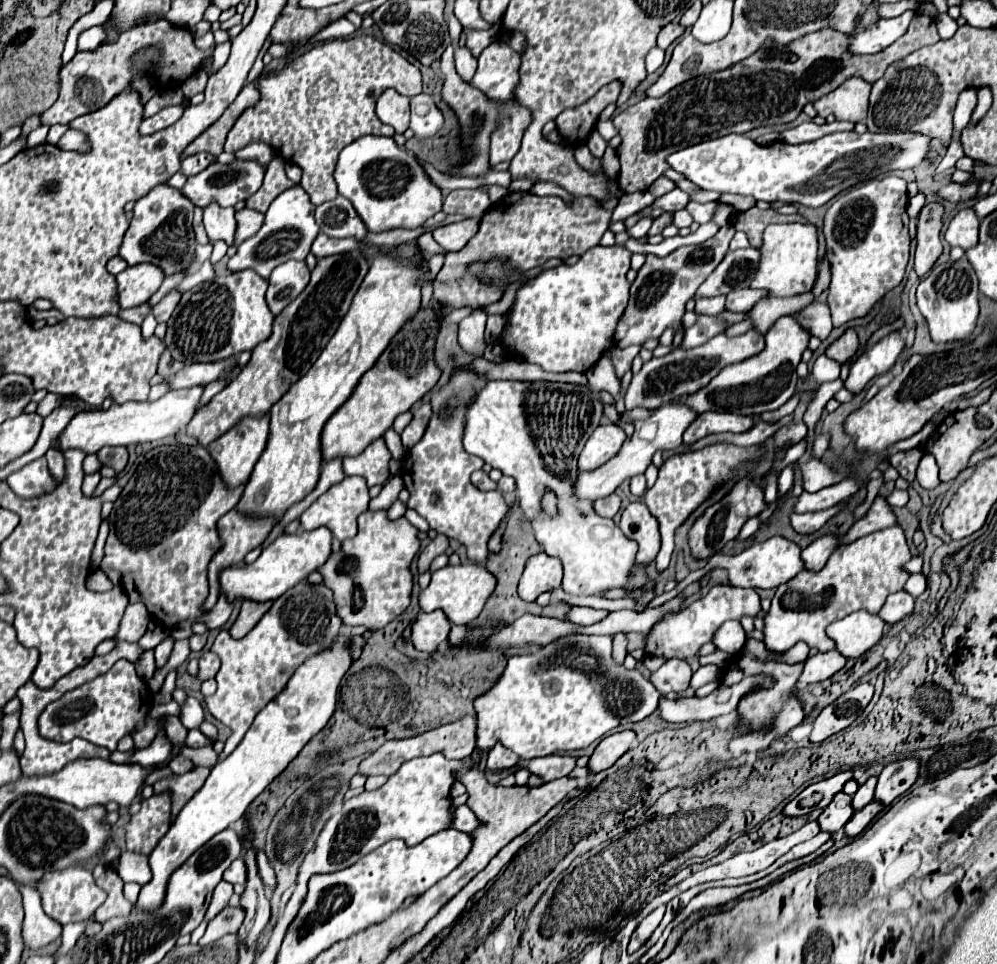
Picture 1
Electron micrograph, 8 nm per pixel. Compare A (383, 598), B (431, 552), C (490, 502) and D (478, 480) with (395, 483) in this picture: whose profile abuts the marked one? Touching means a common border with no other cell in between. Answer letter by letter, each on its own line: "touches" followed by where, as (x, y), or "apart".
A: touches (377, 510)
B: apart
C: touches (402, 480)
D: apart

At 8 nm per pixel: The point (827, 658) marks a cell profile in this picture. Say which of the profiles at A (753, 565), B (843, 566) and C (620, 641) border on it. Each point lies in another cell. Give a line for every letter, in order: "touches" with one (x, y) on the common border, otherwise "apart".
A: apart
B: touches (827, 650)
C: apart

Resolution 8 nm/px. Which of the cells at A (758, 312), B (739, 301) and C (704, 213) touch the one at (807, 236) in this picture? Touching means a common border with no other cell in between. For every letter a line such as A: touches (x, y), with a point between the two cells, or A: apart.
A: touches (788, 296)
B: touches (760, 288)
C: apart

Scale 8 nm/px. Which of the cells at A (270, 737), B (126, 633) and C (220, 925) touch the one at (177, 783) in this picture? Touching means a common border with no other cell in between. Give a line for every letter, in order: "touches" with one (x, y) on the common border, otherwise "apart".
A: touches (193, 794)
B: apart
C: apart

